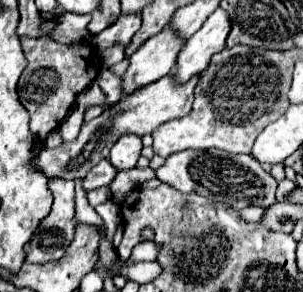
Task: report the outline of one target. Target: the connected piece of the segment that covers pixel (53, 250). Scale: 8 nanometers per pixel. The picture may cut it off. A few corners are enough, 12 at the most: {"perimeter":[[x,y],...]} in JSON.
{"perimeter":[[74,181],[48,183],[54,203],[26,261],[60,259],[74,237]]}

